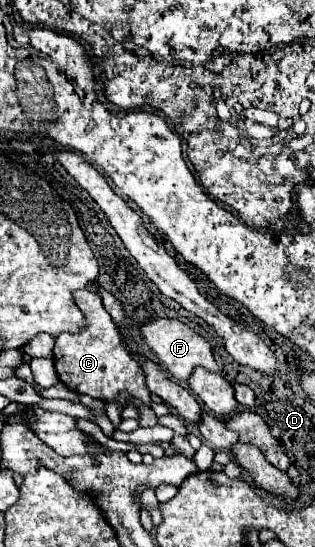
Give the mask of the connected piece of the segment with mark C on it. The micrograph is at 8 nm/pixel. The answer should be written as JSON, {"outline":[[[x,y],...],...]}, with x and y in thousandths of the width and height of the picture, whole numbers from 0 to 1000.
{"outline":[[[257,527],[232,534],[232,548],[276,578],[276,596],[251,611],[187,611],[175,618],[168,654],[175,654],[187,695],[219,713],[244,720],[276,720],[327,735],[371,735],[378,720],[403,717],[416,731],[479,742],[479,717],[460,706],[460,684],[448,669],[397,640],[384,625],[384,611],[365,589],[352,585],[352,578],[333,570],[314,537],[289,534],[283,527]]]}

